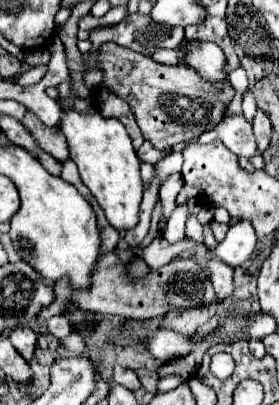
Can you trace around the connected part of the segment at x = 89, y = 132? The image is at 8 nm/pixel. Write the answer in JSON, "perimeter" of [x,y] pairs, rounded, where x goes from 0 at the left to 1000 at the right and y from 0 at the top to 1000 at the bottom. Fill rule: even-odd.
{"perimeter":[[[254,269],[226,279],[219,323],[240,338],[247,388],[269,398],[290,447],[369,511],[384,546],[419,570],[477,565],[498,541],[513,452],[498,427],[498,393],[484,383],[455,319],[419,294],[362,289],[348,269],[326,269],[319,284],[290,284]]]}

